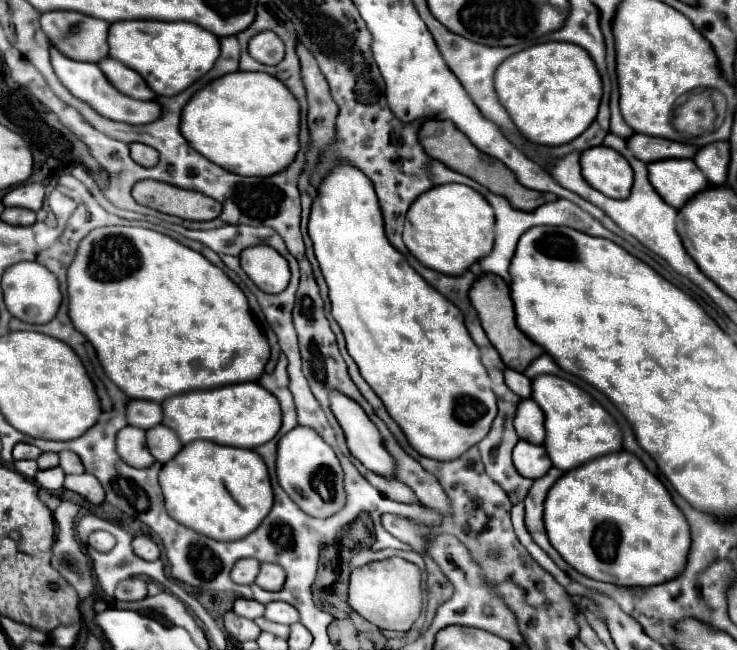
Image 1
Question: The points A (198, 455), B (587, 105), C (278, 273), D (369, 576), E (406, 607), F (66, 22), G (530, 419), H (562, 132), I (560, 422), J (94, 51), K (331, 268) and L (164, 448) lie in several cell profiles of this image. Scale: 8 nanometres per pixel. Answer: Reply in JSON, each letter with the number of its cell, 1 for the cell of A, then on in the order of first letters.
{"A":1,"B":2,"C":3,"D":4,"E":4,"F":5,"G":6,"H":2,"I":7,"J":5,"K":8,"L":9}

